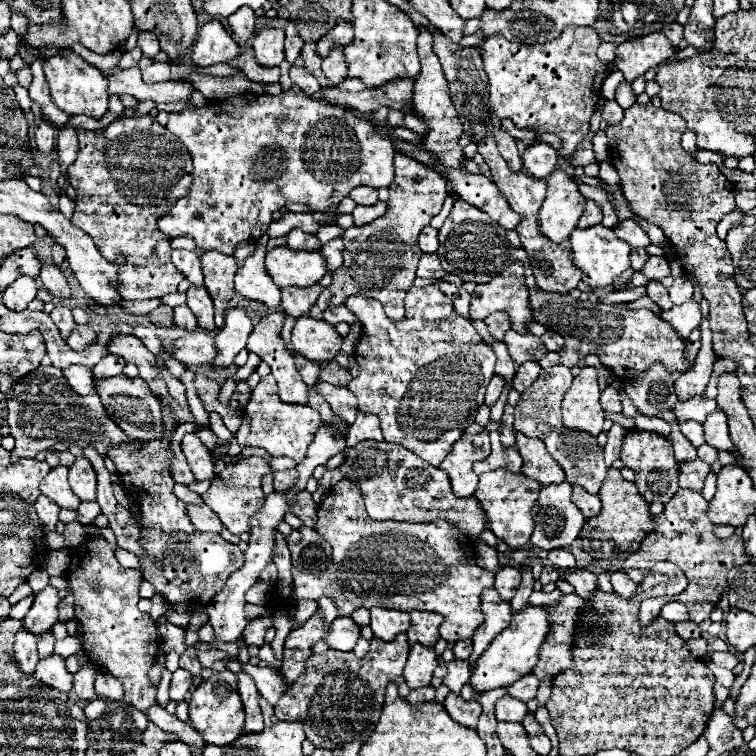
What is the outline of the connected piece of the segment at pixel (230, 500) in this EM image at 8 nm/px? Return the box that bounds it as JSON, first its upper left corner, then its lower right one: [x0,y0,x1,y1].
[203,456,271,534]

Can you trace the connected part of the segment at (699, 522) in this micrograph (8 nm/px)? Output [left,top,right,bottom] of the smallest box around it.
[623,490,749,624]

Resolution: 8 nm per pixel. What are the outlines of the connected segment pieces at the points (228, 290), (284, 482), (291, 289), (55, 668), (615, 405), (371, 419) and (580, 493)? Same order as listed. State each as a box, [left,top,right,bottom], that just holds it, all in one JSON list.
[[201,252,237,328],[273,470,295,492],[281,284,323,316],[35,654,73,692],[601,385,622,412],[347,412,383,446],[573,486,601,518]]

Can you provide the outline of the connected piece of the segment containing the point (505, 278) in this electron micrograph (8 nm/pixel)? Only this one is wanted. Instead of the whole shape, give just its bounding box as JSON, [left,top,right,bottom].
[469,262,535,334]

